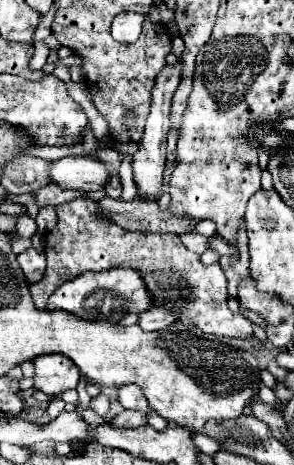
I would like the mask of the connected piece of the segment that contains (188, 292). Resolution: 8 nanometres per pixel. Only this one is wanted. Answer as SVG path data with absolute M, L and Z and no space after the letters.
M74 199L56 207L58 223L46 233L46 273L40 281L30 285L30 293L38 309L46 309L48 297L66 281L76 279L86 271L104 271L112 267L130 267L140 271L148 293L158 303L180 299L184 315L180 323L198 327L204 335L232 337L232 339L254 339L252 323L246 317L234 315L228 309L228 281L220 263L202 265L200 255L188 251L180 237L174 233L130 233L120 225L112 223L100 205L92 199Z

